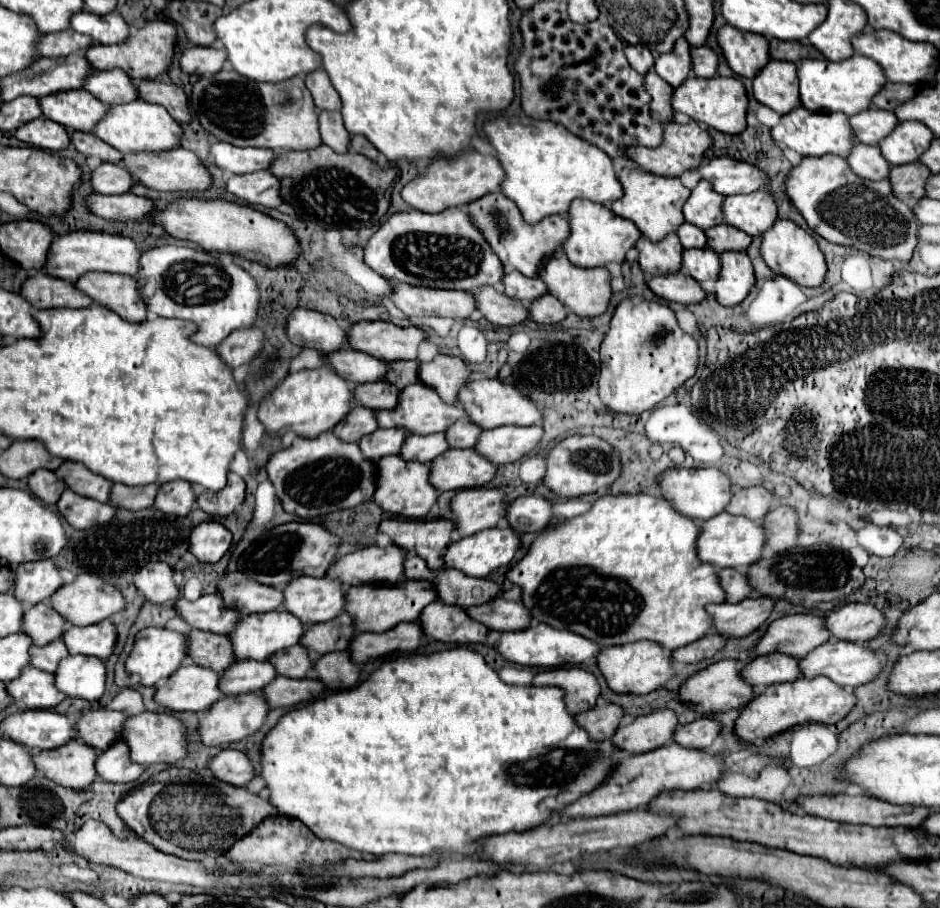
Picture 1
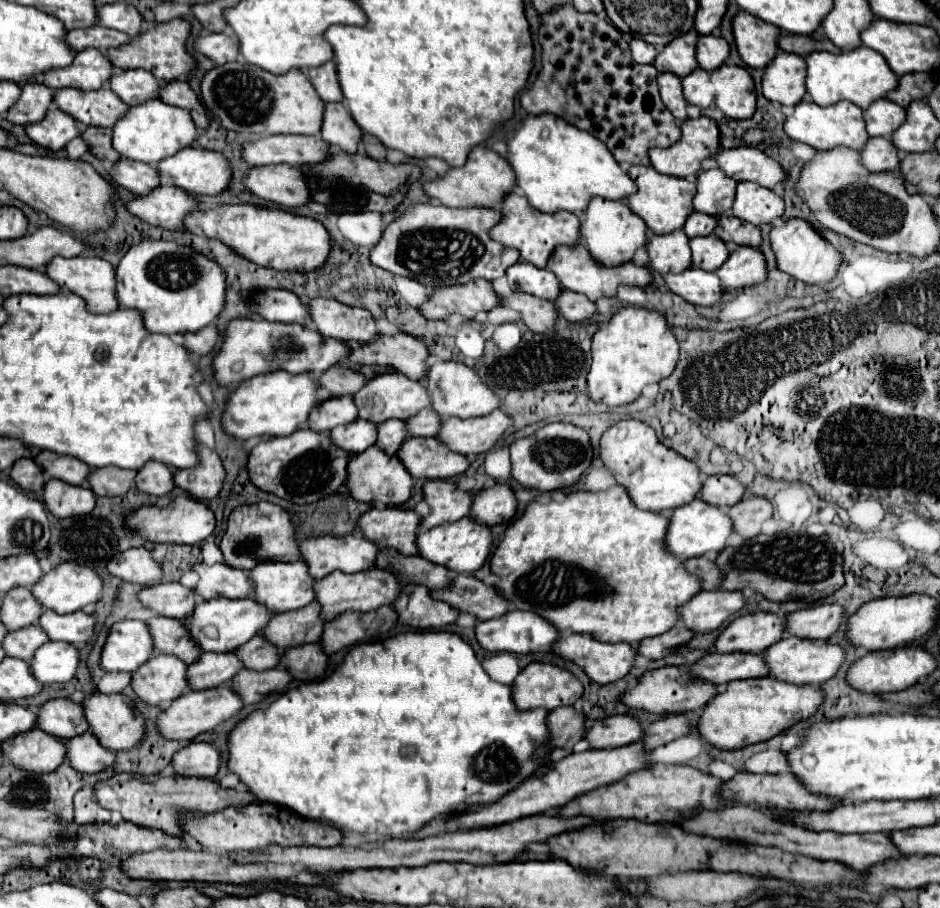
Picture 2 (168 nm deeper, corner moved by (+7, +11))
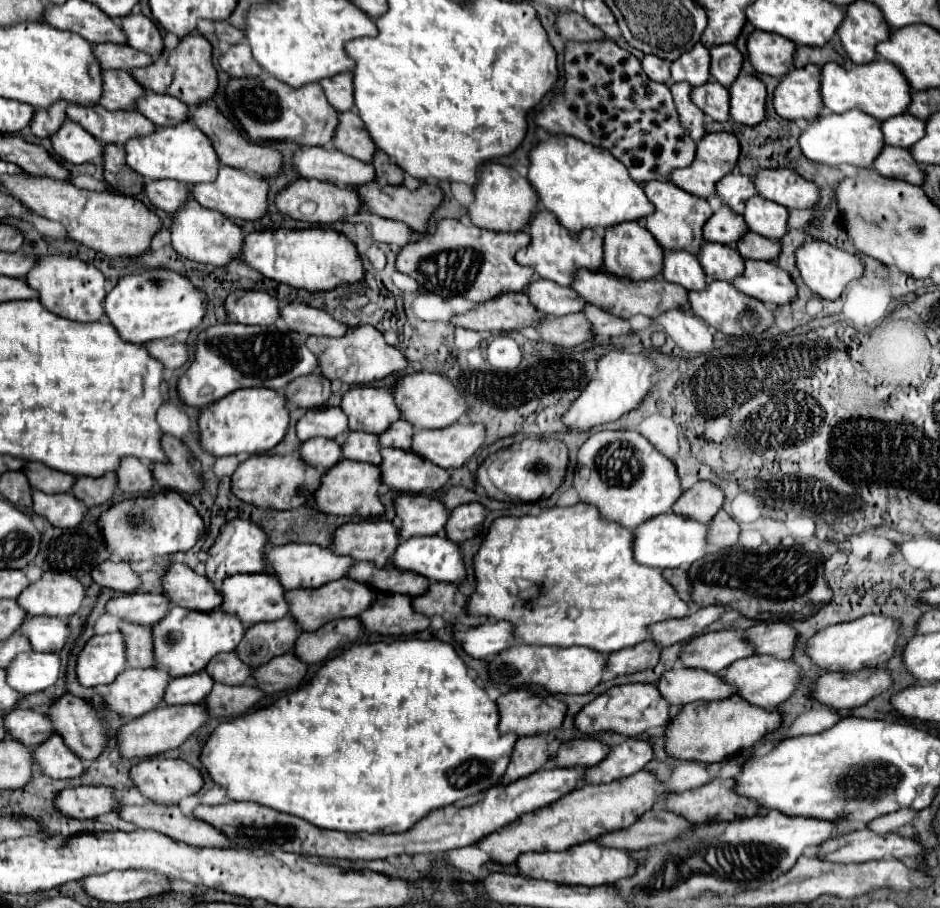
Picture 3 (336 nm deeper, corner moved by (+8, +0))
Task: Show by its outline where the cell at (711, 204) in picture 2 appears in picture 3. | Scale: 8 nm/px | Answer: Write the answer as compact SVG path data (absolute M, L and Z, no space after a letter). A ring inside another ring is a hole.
M727 175L717 183L717 195L725 205L729 205L733 211L743 213L745 211L745 201L753 195L757 195L755 183L751 175Z

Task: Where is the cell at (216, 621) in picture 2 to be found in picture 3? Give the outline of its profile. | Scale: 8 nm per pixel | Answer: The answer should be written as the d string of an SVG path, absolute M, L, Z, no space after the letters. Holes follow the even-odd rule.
M171 607L165 615L165 619L157 621L151 627L153 635L153 657L157 669L169 671L171 677L183 677L193 675L197 671L203 671L203 667L223 651L233 651L237 643L241 641L241 635L245 633L245 627L235 615L223 613L223 611L189 611L183 607Z

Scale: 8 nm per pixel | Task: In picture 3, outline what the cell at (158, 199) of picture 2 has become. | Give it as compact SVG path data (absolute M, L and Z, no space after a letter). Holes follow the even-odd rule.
M195 199L187 201L187 205L173 217L175 223L171 225L171 243L179 255L195 263L205 263L213 267L225 267L227 263L243 255L243 229L239 229L239 225L233 223L229 217L201 207Z

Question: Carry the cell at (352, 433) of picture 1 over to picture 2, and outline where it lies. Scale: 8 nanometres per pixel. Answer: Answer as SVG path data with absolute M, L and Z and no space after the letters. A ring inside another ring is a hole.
M342 396L342 398L330 398L322 402L320 408L314 408L308 426L314 432L330 432L336 426L354 422L356 418L358 418L358 408L352 396Z

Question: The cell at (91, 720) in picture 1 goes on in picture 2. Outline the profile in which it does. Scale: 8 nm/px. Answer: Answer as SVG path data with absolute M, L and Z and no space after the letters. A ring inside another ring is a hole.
M70 698L48 700L38 714L38 726L62 740L70 740L88 732L88 720L82 704L76 704Z

